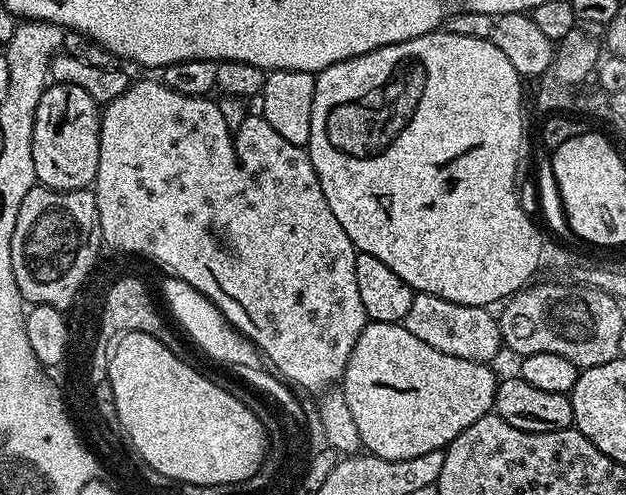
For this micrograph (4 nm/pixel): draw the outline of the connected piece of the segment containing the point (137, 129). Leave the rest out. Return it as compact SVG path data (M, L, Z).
M159 79L136 80L124 93L117 95L117 99L105 106L99 119L101 159L93 186L99 220L106 229L107 237L115 244L135 248L135 245L141 243L139 239L153 239L155 255L163 255L163 266L170 276L184 280L201 295L207 296L220 309L228 324L251 341L268 362L271 360L292 386L300 385L314 395L322 394L342 378L349 363L349 355L368 322L365 307L361 305L361 294L357 291L355 244L349 235L345 235L341 223L337 223L337 215L333 215L333 210L329 208L325 191L321 191L321 183L317 179L317 171L313 171L313 163L304 146L289 143L289 139L281 139L281 135L277 135L277 131L273 131L273 127L269 127L262 117L250 115L244 116L235 138L231 139L231 129L222 111L207 100L211 99L203 95L187 97L173 91Z

